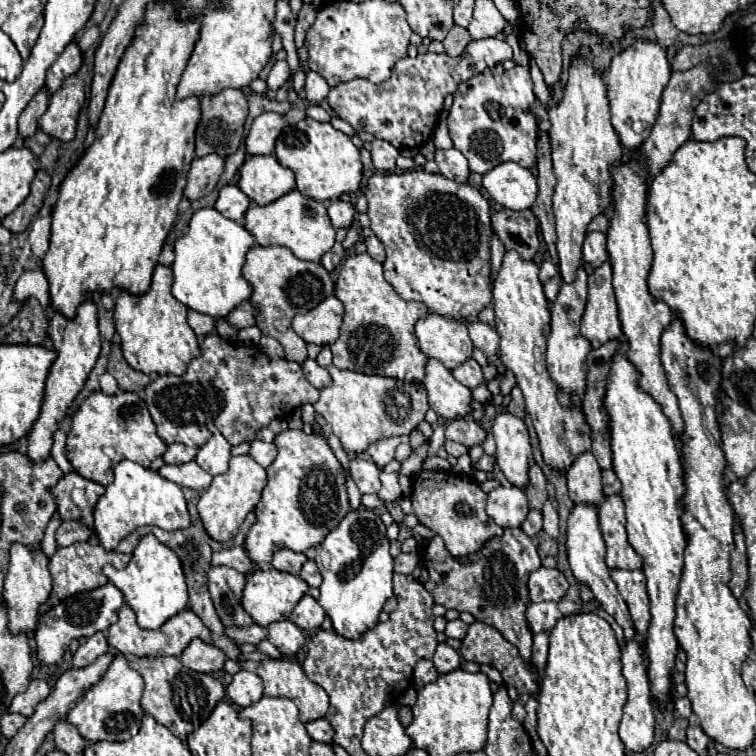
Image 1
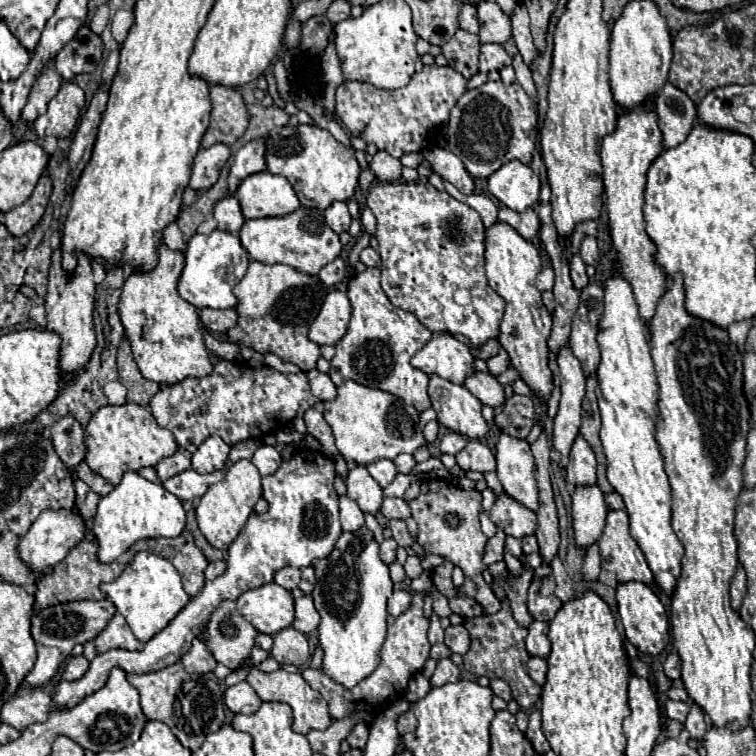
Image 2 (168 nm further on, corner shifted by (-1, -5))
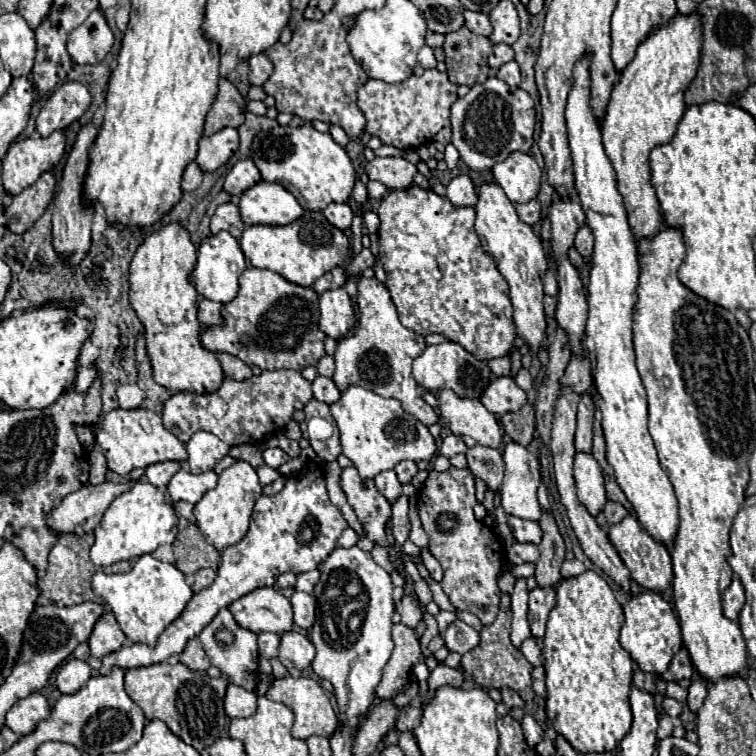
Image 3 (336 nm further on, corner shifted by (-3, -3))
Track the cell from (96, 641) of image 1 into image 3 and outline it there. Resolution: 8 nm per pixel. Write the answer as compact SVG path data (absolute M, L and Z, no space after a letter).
M68 658L60 672L56 674L56 686L62 694L76 694L92 676L92 670L88 666L88 662L76 660L76 658Z

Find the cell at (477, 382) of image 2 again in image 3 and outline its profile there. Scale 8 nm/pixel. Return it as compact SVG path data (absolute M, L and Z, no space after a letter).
M506 376L492 380L486 392L482 394L482 404L486 406L486 410L500 416L506 412L520 410L526 402L528 402L526 392L518 388L512 378L506 378Z

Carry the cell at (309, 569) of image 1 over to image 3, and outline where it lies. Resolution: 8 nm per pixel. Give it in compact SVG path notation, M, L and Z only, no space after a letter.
M312 570L312 572L304 572L304 574L300 574L298 576L298 582L296 582L296 590L300 590L300 592L306 592L306 594L312 594L312 590L314 590L314 584L318 582L318 578L320 578L320 572L318 570Z

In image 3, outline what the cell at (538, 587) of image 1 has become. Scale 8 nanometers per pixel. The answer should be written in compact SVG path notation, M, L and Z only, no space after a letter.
M536 588L530 592L530 610L528 610L528 618L530 618L530 628L532 628L532 636L534 638L542 638L544 636L544 628L546 628L546 620L550 610L556 606L556 592L554 588Z

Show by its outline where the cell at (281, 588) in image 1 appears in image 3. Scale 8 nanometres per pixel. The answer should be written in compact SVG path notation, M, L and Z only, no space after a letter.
M258 588L232 602L228 608L234 620L254 634L284 634L292 628L290 600L276 588Z

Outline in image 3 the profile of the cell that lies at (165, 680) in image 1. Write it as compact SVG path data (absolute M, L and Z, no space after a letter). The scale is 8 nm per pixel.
M180 662L176 666L152 664L126 670L126 692L144 710L144 716L148 720L158 718L166 722L178 738L194 746L198 752L218 740L224 730L226 686L228 682L224 678L210 678L206 672L194 672Z

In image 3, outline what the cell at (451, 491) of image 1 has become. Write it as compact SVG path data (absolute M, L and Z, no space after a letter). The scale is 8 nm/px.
M450 466L446 472L430 470L418 500L418 512L422 528L430 538L430 554L440 562L444 570L442 588L450 602L464 612L472 612L484 626L492 624L498 614L500 588L498 576L504 572L506 550L498 536L486 528L486 524L474 518L472 508L476 506L474 496L474 474L470 470L458 470Z

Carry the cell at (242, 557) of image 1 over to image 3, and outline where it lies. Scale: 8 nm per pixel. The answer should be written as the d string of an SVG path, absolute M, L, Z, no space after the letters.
M212 568L198 570L198 572L194 574L194 586L192 586L192 590L194 590L194 592L200 592L202 588L208 588L208 586L214 582L214 576L216 576L216 572L214 572Z

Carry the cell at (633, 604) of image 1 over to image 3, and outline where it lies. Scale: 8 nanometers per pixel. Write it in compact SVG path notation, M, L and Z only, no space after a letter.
M642 592L632 596L624 604L624 614L626 622L622 626L620 634L620 644L622 648L632 656L632 660L638 664L640 670L652 672L652 674L664 674L670 666L672 656L682 648L682 638L680 638L680 624L678 618L674 616L670 604L662 600L660 594L656 592Z

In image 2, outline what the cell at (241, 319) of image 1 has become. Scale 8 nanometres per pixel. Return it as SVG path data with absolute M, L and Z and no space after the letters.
M204 308L200 312L200 320L206 326L206 330L226 334L230 328L234 328L234 324L238 324L238 312L236 308L228 308L228 310Z

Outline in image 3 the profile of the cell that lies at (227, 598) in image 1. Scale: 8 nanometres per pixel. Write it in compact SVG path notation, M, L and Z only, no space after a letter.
M222 608L216 618L198 634L206 656L210 658L210 664L220 668L222 678L228 680L228 684L242 686L246 690L256 690L258 684L258 636L250 630L244 630L236 624L228 608Z

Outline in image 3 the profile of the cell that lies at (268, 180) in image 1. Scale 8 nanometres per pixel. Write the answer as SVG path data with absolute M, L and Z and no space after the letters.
M264 180L240 196L238 208L246 226L286 226L304 214L298 200L286 188Z

